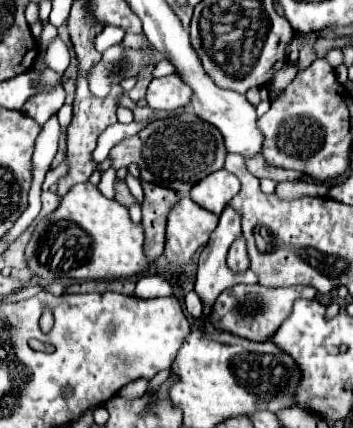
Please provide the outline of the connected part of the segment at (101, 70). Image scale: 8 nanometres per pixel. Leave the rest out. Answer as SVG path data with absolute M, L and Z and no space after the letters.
M121 42L107 48L101 56L101 60L87 72L89 90L97 98L105 98L111 92L113 84L119 84L123 78L137 76L139 70L147 64L157 64L165 60L165 56L151 48L125 48Z

